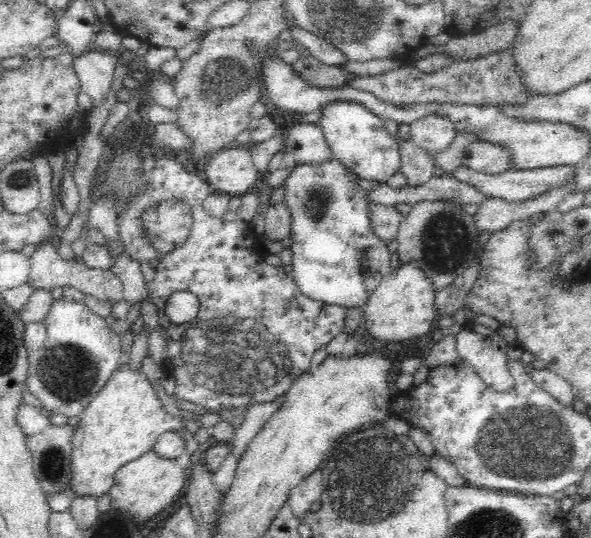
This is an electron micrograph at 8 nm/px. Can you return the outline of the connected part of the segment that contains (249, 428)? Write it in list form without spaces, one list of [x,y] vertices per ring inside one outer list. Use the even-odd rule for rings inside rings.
[[[283,396],[273,399],[273,403],[253,403],[245,408],[244,421],[234,429],[231,445],[231,453],[239,461],[249,442],[263,429],[269,418],[283,403]]]

